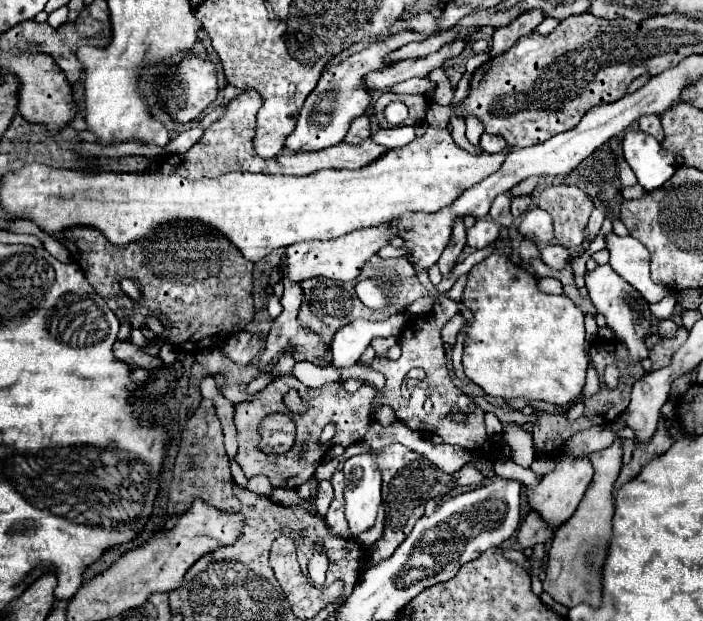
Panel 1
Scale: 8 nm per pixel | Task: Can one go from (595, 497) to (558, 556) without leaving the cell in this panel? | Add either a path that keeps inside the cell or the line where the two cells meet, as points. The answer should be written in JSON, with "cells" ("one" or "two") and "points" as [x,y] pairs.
{"cells":"one","points":[[584,528]]}

